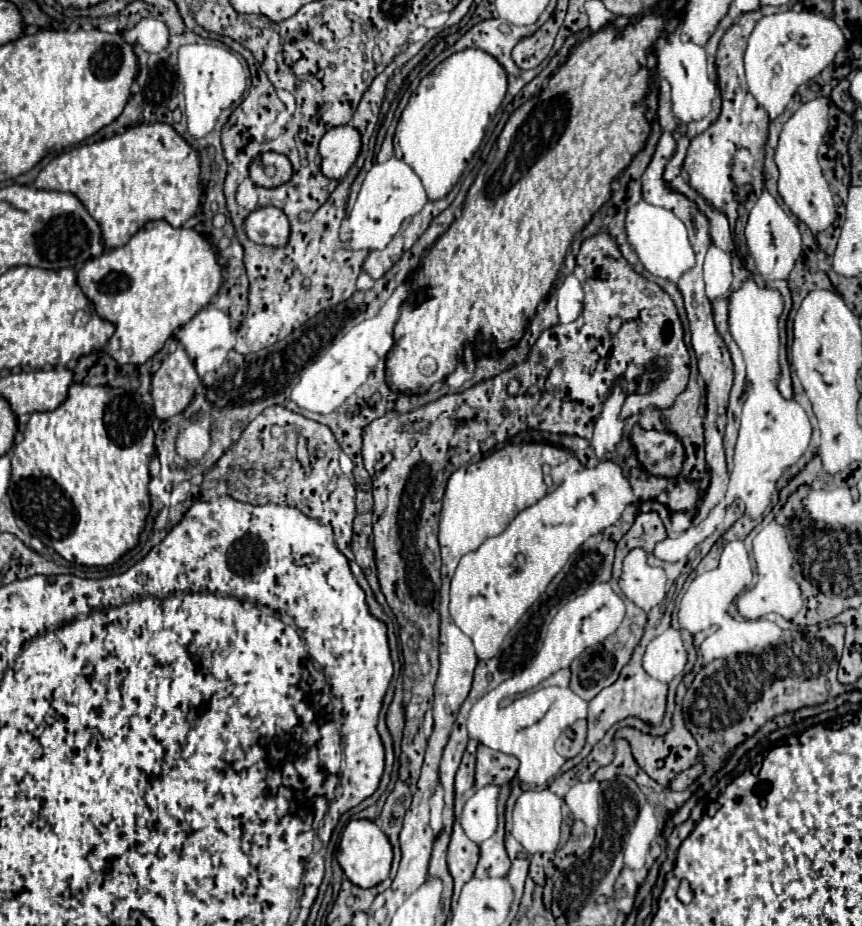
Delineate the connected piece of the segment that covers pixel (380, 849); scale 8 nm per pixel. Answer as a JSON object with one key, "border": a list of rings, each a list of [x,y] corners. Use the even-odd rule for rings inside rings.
{"border":[[[351,820],[347,824],[343,838],[341,838],[341,844],[339,844],[339,850],[337,850],[337,862],[343,868],[347,880],[351,880],[359,888],[373,888],[389,876],[391,860],[393,860],[391,844],[375,822]]]}

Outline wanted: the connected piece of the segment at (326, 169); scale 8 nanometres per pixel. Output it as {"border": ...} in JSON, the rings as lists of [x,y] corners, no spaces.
{"border":[[[353,124],[331,128],[319,144],[321,170],[327,178],[341,180],[355,164],[361,150],[361,134]]]}

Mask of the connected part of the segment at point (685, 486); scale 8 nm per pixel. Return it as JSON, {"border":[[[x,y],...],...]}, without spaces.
{"border":[[[681,480],[675,488],[669,490],[667,506],[673,512],[695,512],[699,502],[699,488],[691,480]]]}

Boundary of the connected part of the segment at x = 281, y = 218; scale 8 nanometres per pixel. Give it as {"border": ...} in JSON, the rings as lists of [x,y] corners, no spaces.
{"border":[[[265,206],[265,208],[253,210],[247,216],[245,232],[257,244],[283,248],[289,240],[291,228],[289,228],[289,220],[283,210],[275,206]]]}

